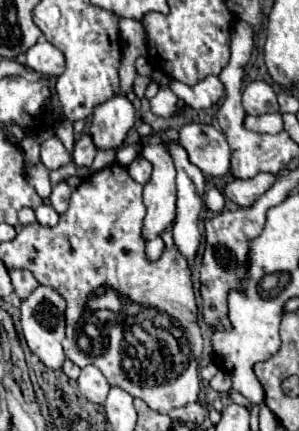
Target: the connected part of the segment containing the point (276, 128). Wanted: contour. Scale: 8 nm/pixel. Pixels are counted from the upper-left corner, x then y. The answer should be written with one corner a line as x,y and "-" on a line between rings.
262,114
262,116
246,116
244,126
252,132
266,132
266,134
276,134
282,130
282,116
280,114

